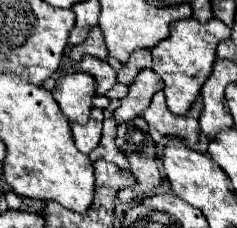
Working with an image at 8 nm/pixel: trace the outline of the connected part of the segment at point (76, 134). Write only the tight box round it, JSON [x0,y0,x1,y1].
[71,108,103,154]

